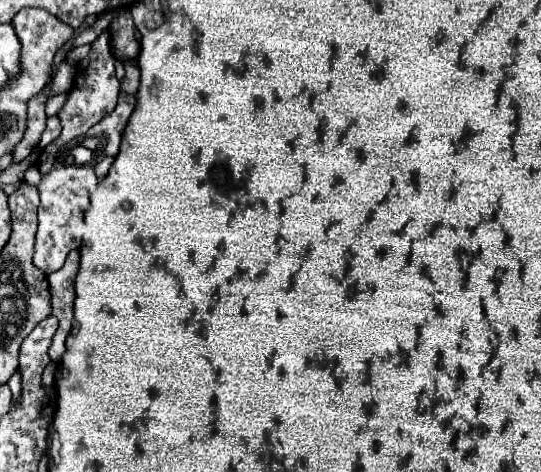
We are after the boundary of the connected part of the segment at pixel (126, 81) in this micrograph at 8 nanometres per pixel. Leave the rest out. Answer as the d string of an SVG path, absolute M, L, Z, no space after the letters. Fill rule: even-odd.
M125 61L125 77L121 79L121 91L135 95L139 89L139 67L135 61Z

